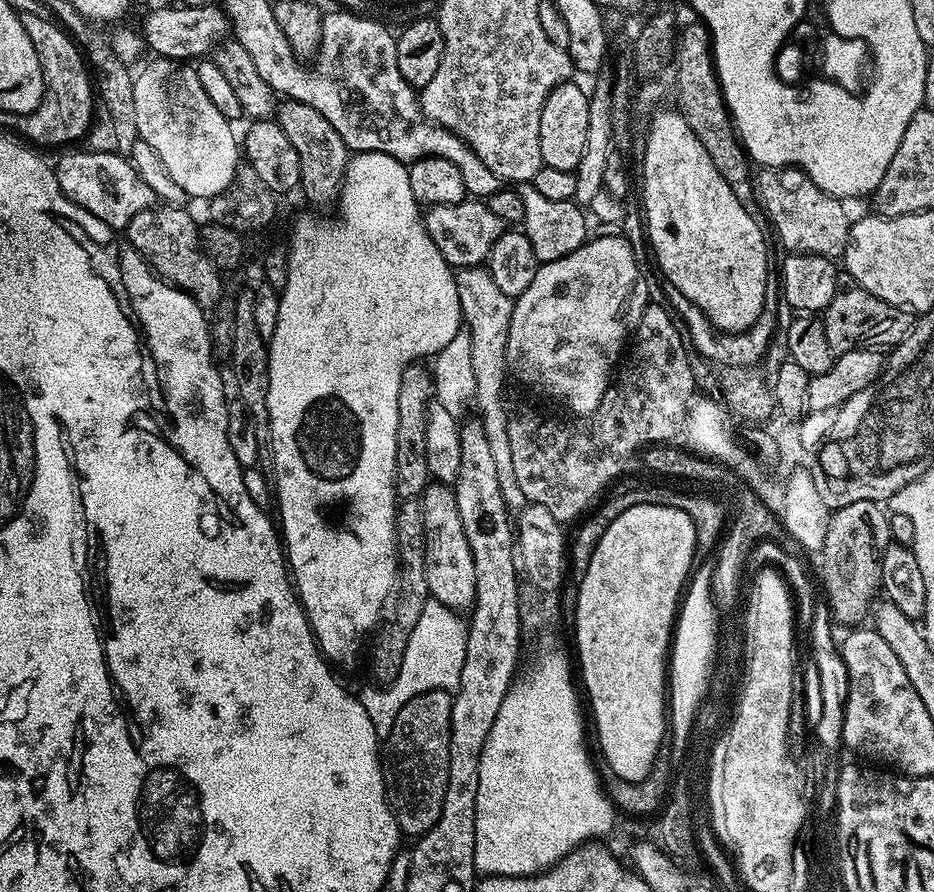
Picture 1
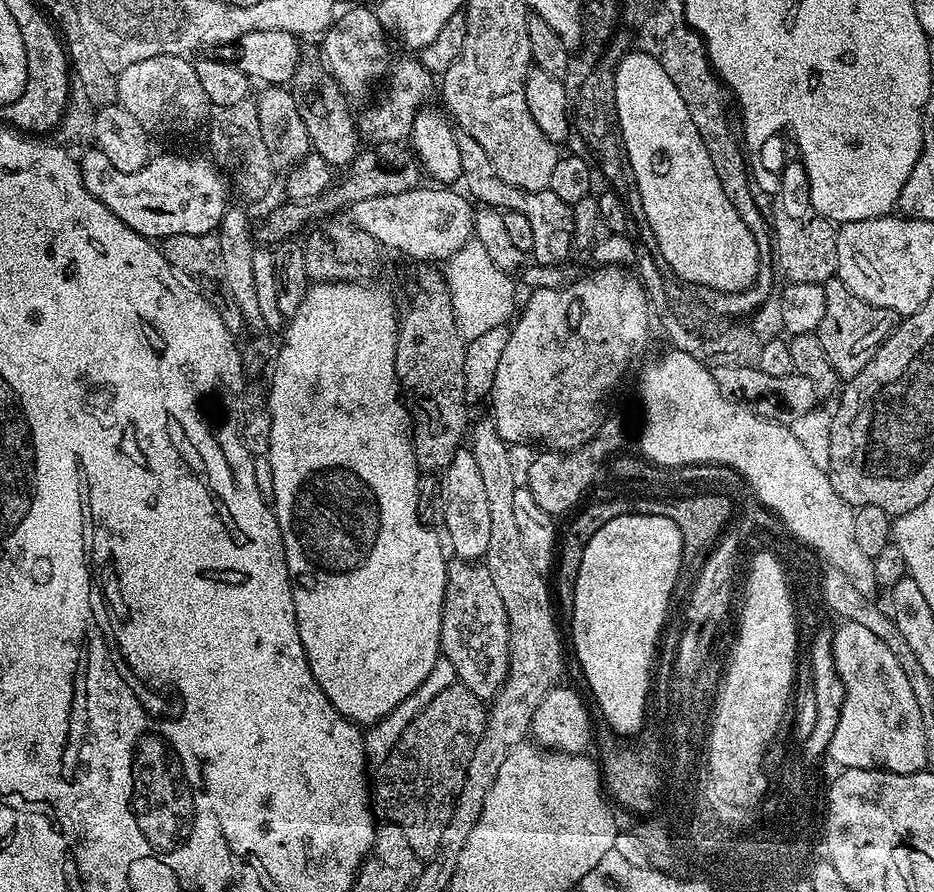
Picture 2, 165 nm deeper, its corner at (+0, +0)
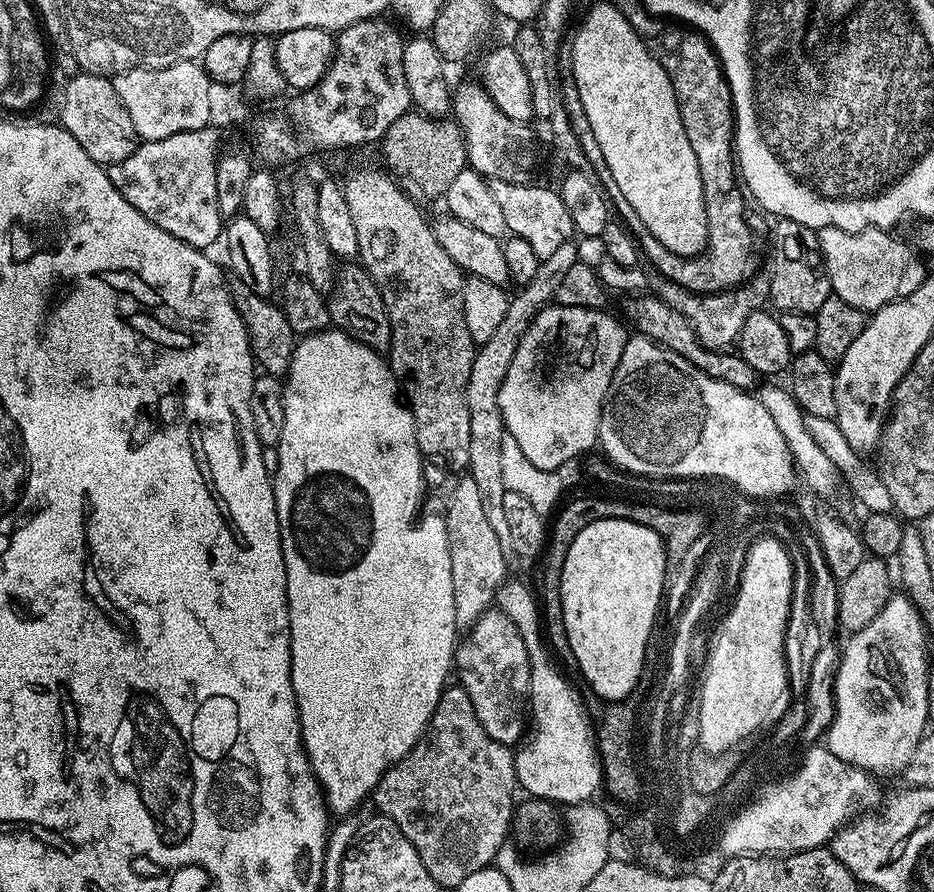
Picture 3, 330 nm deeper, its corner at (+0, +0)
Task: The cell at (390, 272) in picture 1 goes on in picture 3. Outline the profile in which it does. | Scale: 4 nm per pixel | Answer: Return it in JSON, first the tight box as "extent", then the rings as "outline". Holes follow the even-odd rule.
{"extent":[272,330,458,818],"outline":[[[339,330],[305,335],[296,345],[283,386],[286,418],[282,418],[282,438],[275,447],[278,452],[278,470],[272,476],[272,489],[278,510],[282,554],[286,562],[292,685],[304,751],[308,754],[312,772],[320,789],[324,791],[324,802],[329,813],[333,817],[343,818],[355,812],[375,793],[386,770],[390,770],[399,760],[406,758],[406,754],[410,754],[412,747],[420,740],[420,735],[428,728],[430,718],[440,701],[440,694],[449,683],[448,672],[450,676],[458,643],[454,582],[450,578],[450,546],[444,523],[431,524],[424,520],[421,524],[416,524],[420,503],[426,497],[426,464],[420,454],[412,409],[402,399],[401,385],[393,374],[389,361],[381,353],[367,348],[362,342]]]}

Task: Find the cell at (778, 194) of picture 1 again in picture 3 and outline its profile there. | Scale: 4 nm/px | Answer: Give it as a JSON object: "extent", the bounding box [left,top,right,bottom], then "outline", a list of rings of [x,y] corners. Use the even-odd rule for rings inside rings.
{"extent":[768,219,833,314],"outline":[[[777,219],[775,224],[776,229],[772,232],[772,248],[770,248],[770,255],[773,257],[773,274],[768,300],[770,304],[773,304],[771,307],[773,309],[780,308],[781,313],[815,314],[822,306],[822,302],[826,302],[826,298],[833,295],[832,283],[828,277],[828,271],[824,269],[824,256],[820,252],[820,243],[816,237],[817,229],[807,228],[802,226],[802,222],[794,222],[793,220]]]}

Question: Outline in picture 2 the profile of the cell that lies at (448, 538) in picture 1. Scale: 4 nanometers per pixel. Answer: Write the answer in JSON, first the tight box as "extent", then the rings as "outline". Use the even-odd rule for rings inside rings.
{"extent":[440,559,510,701],"outline":[[[453,559],[446,574],[444,609],[442,610],[442,630],[440,631],[440,650],[443,659],[450,662],[456,671],[456,679],[466,686],[480,700],[491,701],[499,692],[508,676],[510,662],[510,630],[506,618],[506,606],[502,606],[502,594],[490,578],[490,570],[483,563]]]}

